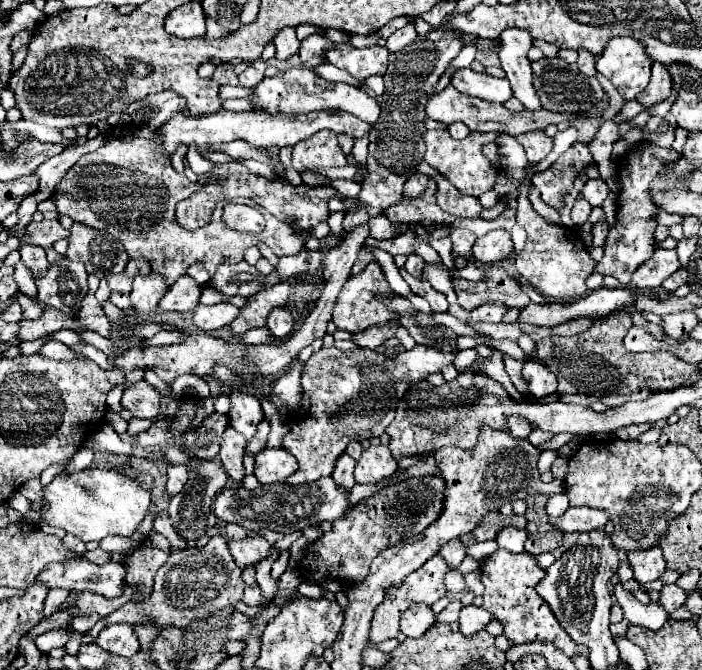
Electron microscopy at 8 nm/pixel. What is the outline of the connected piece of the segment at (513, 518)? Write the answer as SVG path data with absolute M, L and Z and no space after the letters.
M490 511L490 513L486 513L484 517L482 517L482 521L478 523L478 527L474 529L474 531L470 531L470 533L466 533L466 535L462 535L460 537L460 541L464 543L464 545L470 545L470 543L478 543L478 541L492 541L492 539L496 539L496 535L498 535L498 531L502 529L502 527L522 527L522 529L526 529L526 517L524 515L502 515L500 511Z

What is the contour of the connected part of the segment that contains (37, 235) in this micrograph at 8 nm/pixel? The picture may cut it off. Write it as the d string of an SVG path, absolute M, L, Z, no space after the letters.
M52 219L52 221L40 221L40 223L30 223L28 225L28 235L32 239L32 243L40 245L40 247L50 247L54 241L58 239L68 239L68 231L60 225L58 219Z

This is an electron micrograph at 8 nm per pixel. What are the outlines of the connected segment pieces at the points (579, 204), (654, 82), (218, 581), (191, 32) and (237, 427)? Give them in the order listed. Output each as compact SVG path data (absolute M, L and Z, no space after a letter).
M576 199L574 207L572 207L572 221L574 221L574 225L576 225L576 227L582 225L582 223L588 219L590 211L592 211L590 203L586 203L584 199Z
M654 61L652 63L652 77L650 77L650 83L648 87L636 95L636 99L644 105L644 107L650 107L652 103L658 103L658 101L664 101L668 99L672 91L672 83L670 83L670 71L666 71L666 65Z
M222 535L210 537L204 547L188 547L184 551L170 553L168 561L158 569L154 579L154 593L140 605L124 603L118 611L106 615L104 627L112 623L138 623L142 615L150 615L156 623L172 623L176 627L186 627L196 619L206 619L220 611L226 605L232 605L242 599L244 581L242 569L234 563L234 557L228 553L226 539Z
M186 3L180 5L178 9L170 11L170 15L166 17L166 31L174 37L182 37L182 39L192 39L192 37L204 37L206 33L206 23L204 23L204 15L202 15L202 5L200 3Z
M234 389L230 393L230 425L234 425L234 431L246 437L246 441L252 441L256 435L256 425L262 421L264 413L260 407L260 401L242 389Z

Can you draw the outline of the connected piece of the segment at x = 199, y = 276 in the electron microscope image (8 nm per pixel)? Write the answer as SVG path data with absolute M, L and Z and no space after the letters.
M194 263L194 265L190 265L188 267L188 271L186 271L192 279L196 279L200 285L206 285L206 281L208 281L208 271L206 271L206 267L202 265L202 263Z

